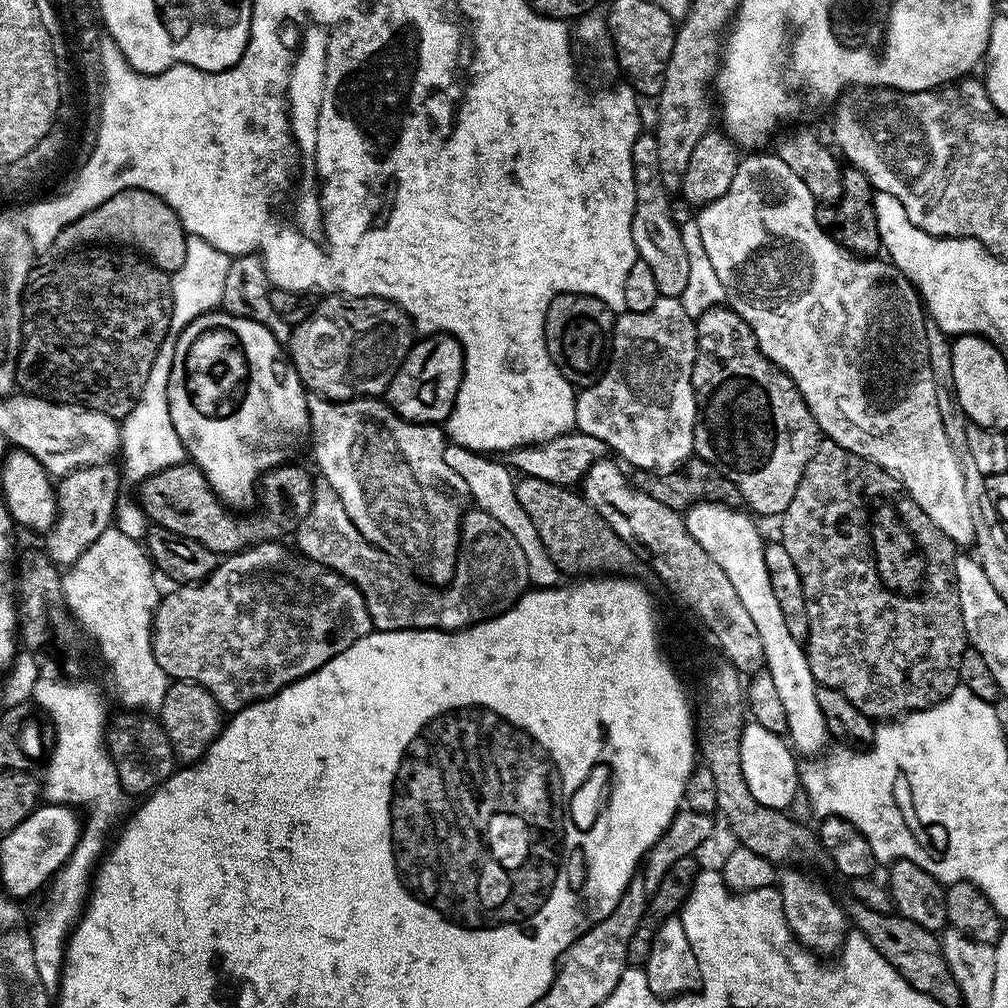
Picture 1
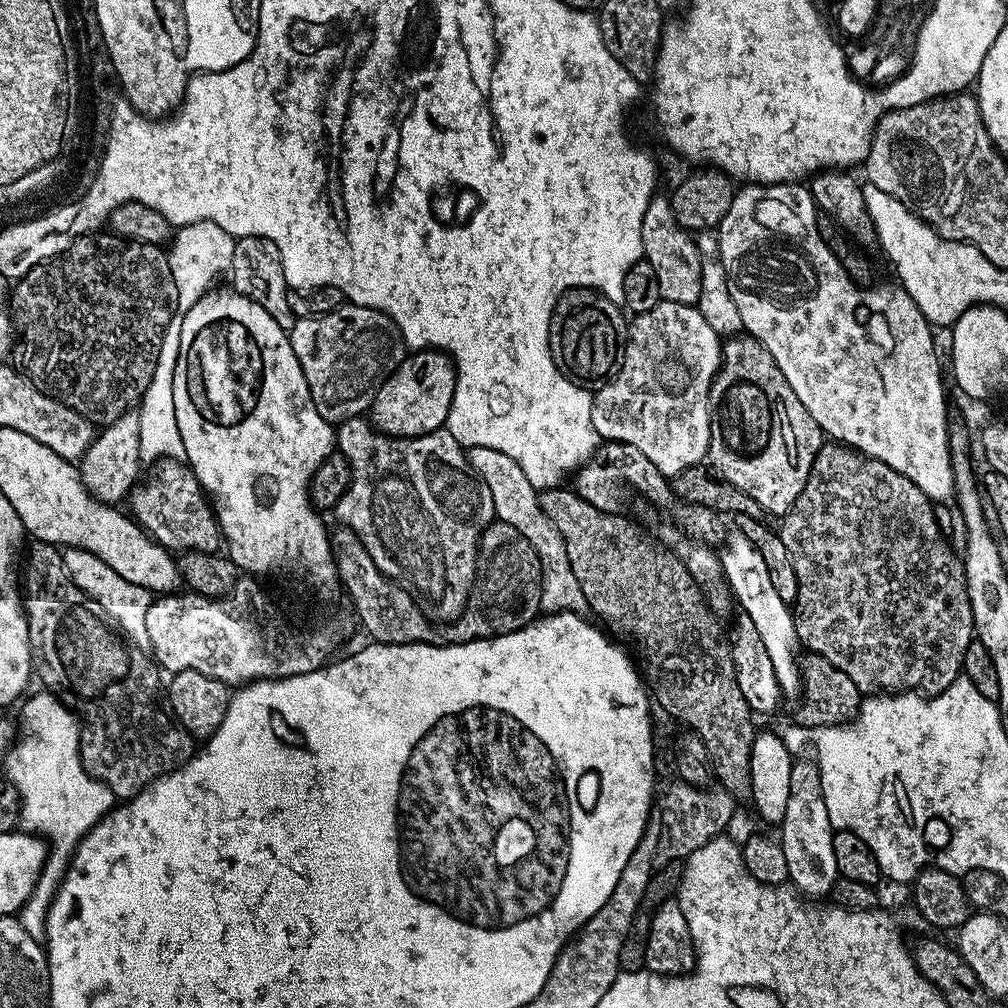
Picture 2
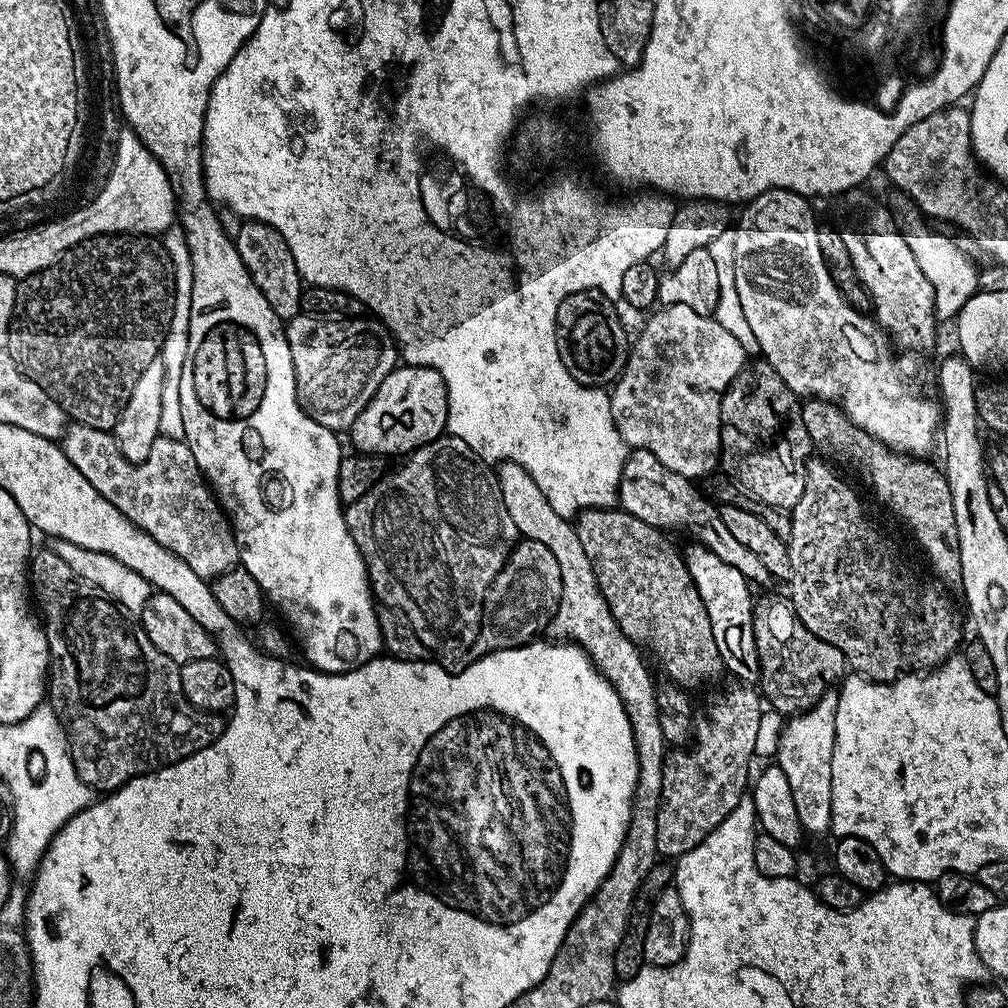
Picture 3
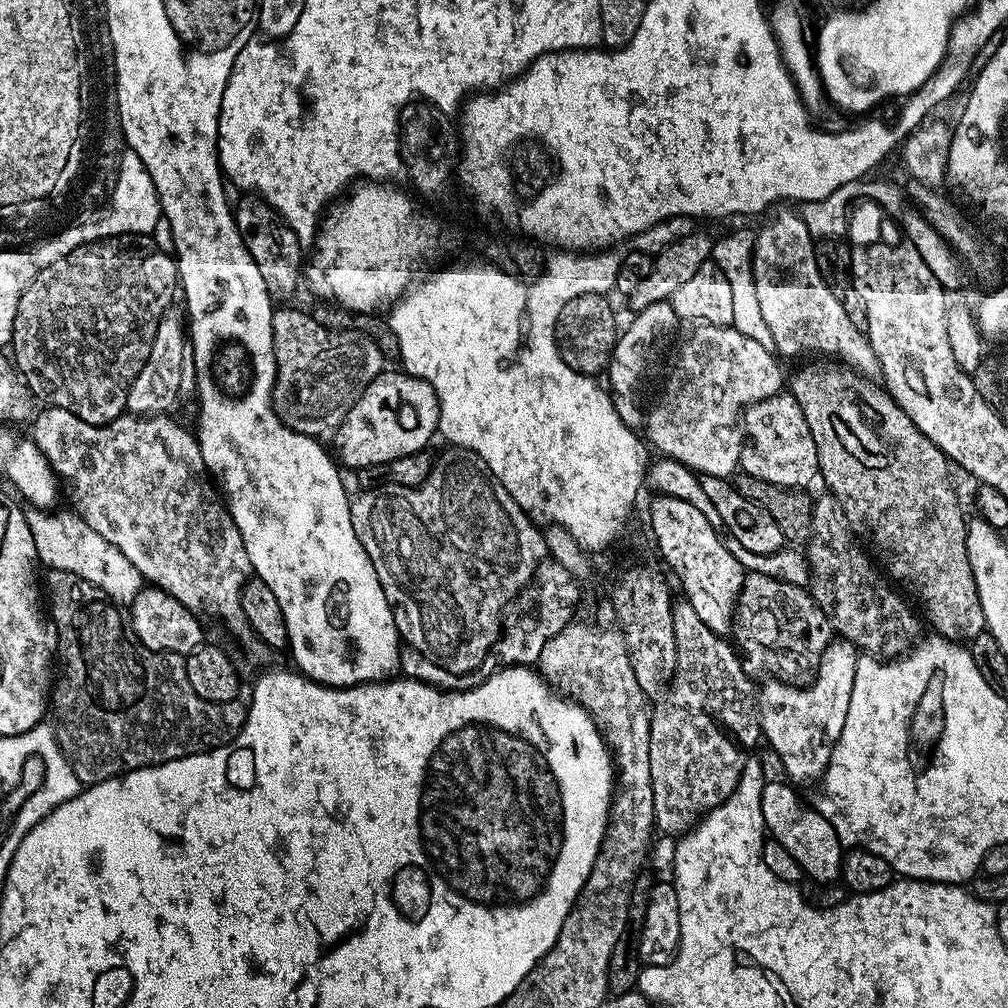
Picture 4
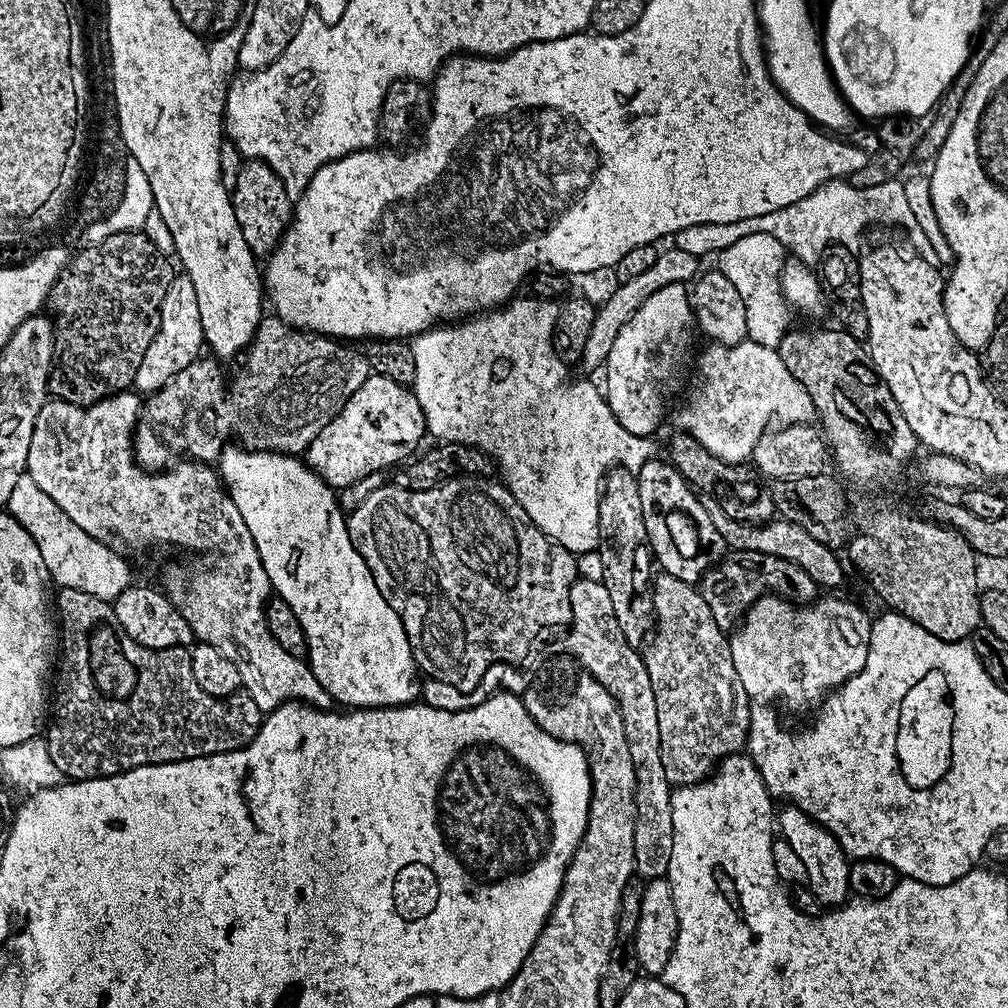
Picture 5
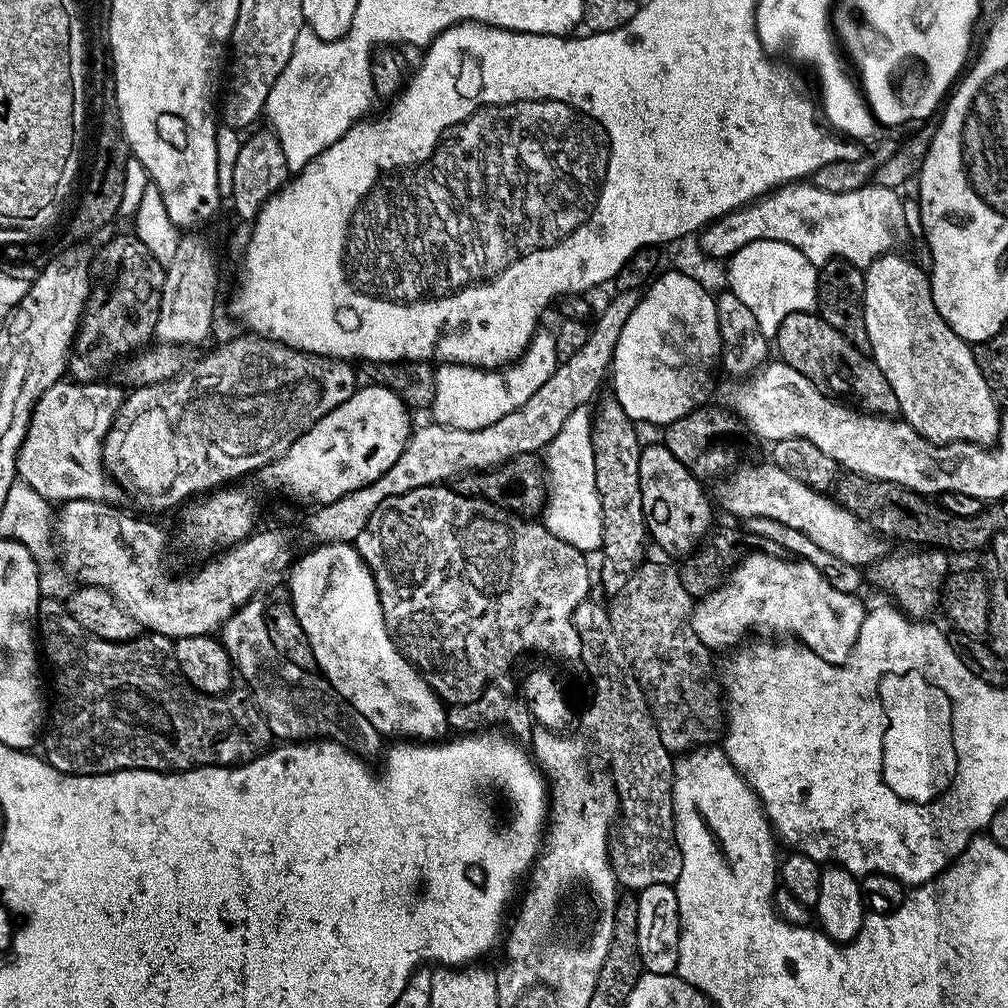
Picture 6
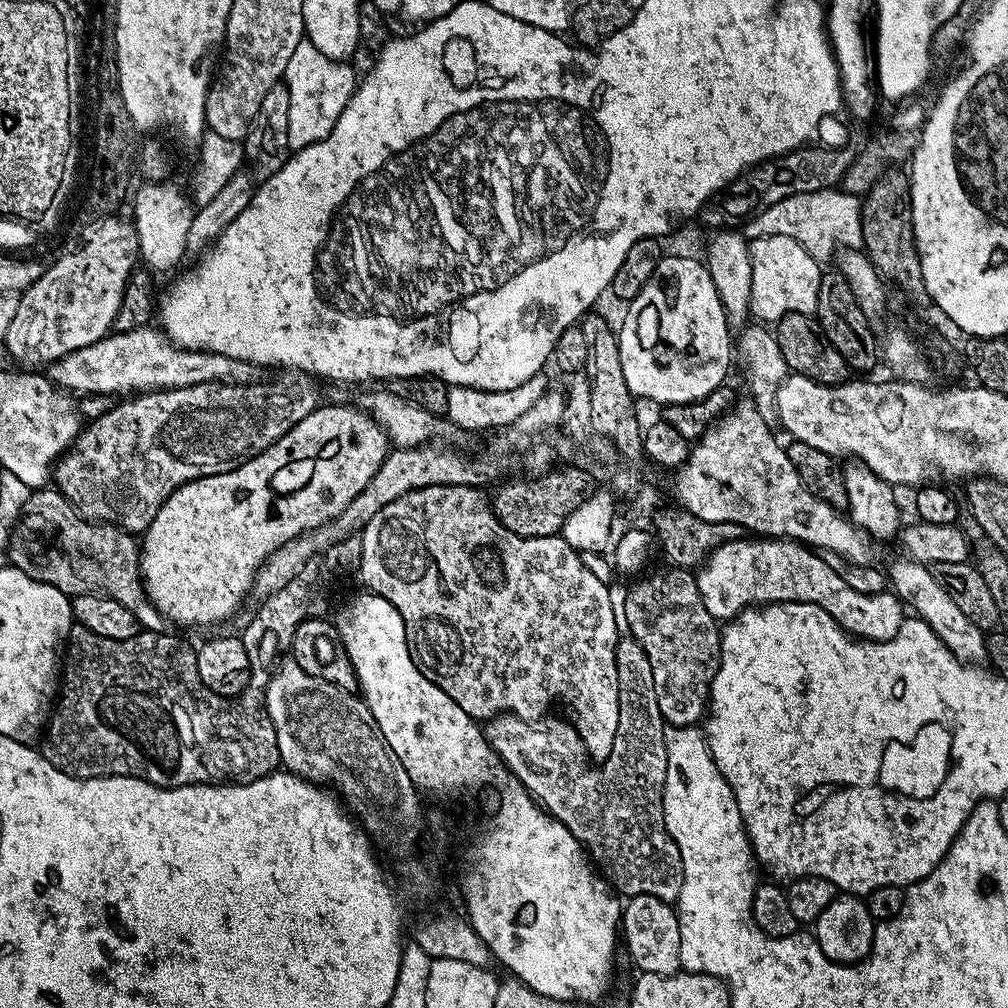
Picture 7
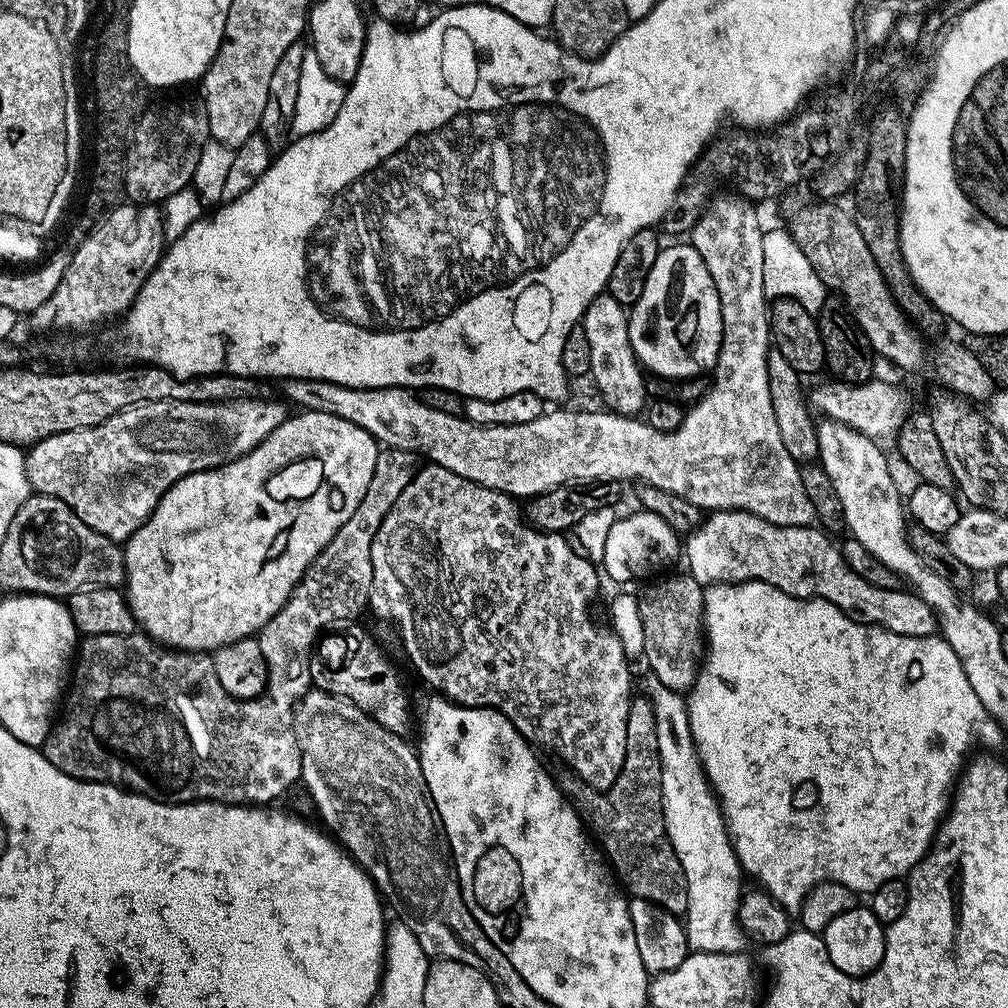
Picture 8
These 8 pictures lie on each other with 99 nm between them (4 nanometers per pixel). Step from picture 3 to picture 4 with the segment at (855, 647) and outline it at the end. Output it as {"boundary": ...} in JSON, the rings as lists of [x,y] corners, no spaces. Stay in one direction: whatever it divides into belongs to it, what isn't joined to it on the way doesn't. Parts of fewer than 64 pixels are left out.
{"boundary":[[[831,494],[823,495],[817,495],[813,499],[812,530],[806,544],[812,597],[832,621],[833,629],[841,637],[851,640],[861,653],[877,658],[899,657],[917,643],[921,635],[921,617],[914,611],[911,603],[908,605],[895,592],[897,589],[889,583],[885,573],[872,565],[873,557],[861,547],[857,537],[849,530],[844,521],[842,506],[836,501],[836,497]]]}

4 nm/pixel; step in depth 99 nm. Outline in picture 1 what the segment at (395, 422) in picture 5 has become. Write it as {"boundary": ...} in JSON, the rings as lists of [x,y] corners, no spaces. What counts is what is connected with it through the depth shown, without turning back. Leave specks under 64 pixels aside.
{"boundary":[[[437,334],[417,339],[406,354],[406,358],[398,366],[394,378],[388,384],[386,402],[403,420],[412,420],[416,424],[435,424],[447,421],[452,413],[454,402],[458,398],[460,383],[464,377],[464,351],[452,336]]]}

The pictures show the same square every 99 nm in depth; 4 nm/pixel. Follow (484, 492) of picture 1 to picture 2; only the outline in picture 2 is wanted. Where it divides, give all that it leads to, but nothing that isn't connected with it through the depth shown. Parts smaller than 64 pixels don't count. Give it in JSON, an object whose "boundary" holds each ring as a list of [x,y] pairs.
{"boundary":[[[485,448],[467,449],[468,465],[480,477],[480,481],[490,490],[490,498],[494,498],[495,519],[502,524],[514,526],[530,546],[538,554],[540,562],[540,607],[545,613],[559,614],[562,612],[583,613],[588,608],[586,598],[582,594],[582,586],[578,586],[578,578],[574,578],[574,570],[570,566],[570,554],[566,554],[566,542],[562,534],[558,534],[558,526],[546,518],[540,505],[538,489],[526,478],[526,470],[499,450]]]}

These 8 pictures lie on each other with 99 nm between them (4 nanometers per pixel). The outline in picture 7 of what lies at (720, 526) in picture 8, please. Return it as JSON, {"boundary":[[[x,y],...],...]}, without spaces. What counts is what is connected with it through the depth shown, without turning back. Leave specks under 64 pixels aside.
{"boundary":[[[743,538],[728,541],[709,553],[695,577],[706,610],[710,610],[718,622],[731,620],[745,608],[797,600],[822,606],[845,632],[860,640],[875,642],[894,638],[906,619],[906,608],[899,596],[888,590],[876,594],[857,592],[826,564],[819,551],[795,540]]]}

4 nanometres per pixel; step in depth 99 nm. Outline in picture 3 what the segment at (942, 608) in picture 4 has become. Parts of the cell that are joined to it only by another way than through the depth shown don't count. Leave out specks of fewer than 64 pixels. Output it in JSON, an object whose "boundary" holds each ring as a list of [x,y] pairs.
{"boundary":[[[808,398],[803,401],[800,413],[802,422],[808,431],[808,437],[812,439],[813,449],[821,457],[827,458],[833,465],[845,464],[852,472],[860,475],[860,480],[885,504],[894,515],[904,519],[906,527],[912,531],[918,547],[924,551],[926,559],[932,563],[936,571],[935,579],[941,585],[959,585],[962,578],[962,558],[958,554],[958,522],[954,522],[954,498],[950,498],[950,486],[948,479],[944,476],[939,467],[936,468],[924,458],[917,458],[907,454],[901,454],[895,448],[888,448],[881,440],[874,438],[866,430],[858,427],[850,417],[843,412],[839,403],[827,400]]]}

